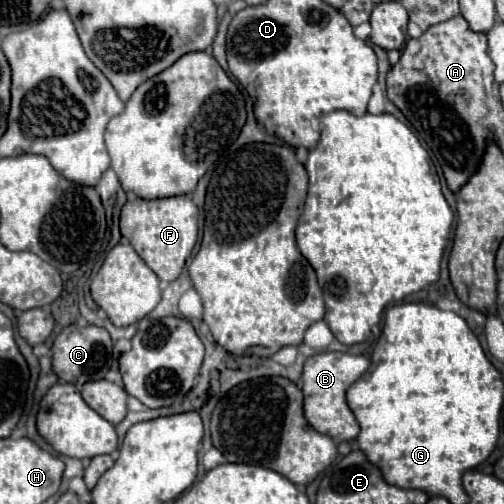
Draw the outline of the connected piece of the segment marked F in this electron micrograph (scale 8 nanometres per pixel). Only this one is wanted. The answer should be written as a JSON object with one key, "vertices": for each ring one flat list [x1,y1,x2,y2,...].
{"vertices":[[189,195,171,199,133,199,121,209,121,235,131,243,139,257,163,281,173,281,191,255,197,241,197,205]]}

